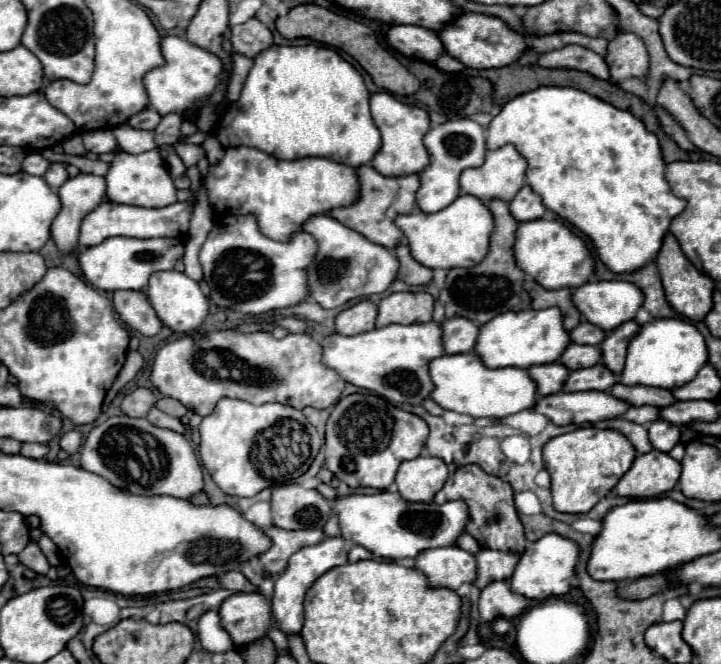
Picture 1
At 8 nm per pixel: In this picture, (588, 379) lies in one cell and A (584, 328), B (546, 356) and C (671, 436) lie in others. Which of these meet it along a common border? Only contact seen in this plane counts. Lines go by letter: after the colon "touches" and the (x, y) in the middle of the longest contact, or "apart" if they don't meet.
A: apart
B: apart
C: apart

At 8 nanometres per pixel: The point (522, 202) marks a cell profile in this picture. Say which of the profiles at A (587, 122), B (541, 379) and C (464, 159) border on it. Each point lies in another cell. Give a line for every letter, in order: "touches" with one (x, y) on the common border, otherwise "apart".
A: touches (538, 194)
B: apart
C: apart

